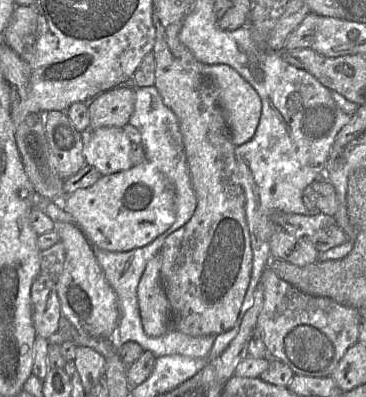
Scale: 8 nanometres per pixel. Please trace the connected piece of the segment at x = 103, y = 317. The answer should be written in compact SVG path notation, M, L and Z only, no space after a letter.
M55 223L53 231L59 234L66 251L64 268L56 282L62 315L90 335L114 338L120 320L118 298L106 280L91 244L81 228L73 223Z

